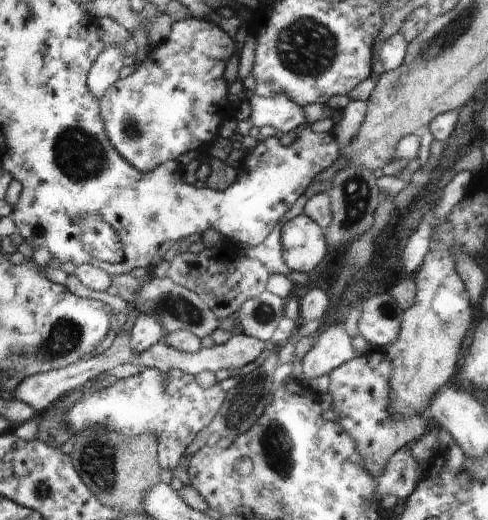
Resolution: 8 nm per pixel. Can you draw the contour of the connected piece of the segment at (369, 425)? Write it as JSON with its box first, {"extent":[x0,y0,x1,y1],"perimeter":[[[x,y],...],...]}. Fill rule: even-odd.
{"extent":[327,348,427,478],"perimeter":[[[373,348],[362,356],[334,368],[329,375],[327,392],[333,400],[331,408],[339,413],[339,426],[355,440],[355,448],[363,460],[363,468],[371,472],[371,476],[379,478],[387,462],[394,452],[400,448],[408,447],[421,436],[425,435],[427,418],[423,415],[414,415],[405,418],[396,418],[389,412],[391,402],[391,388],[389,379],[393,372],[391,360],[381,349]]]}

